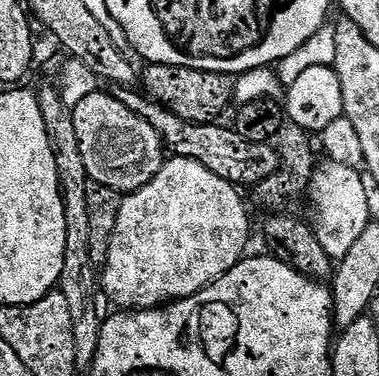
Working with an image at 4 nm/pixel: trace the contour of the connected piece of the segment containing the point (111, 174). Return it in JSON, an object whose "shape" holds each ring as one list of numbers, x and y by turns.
{"shape":[[108,91,87,95,87,99,83,99,83,103,76,105,71,112,75,135,79,135,79,151,83,151,83,164,92,184,111,187,116,193,128,195,159,175,167,160,167,150,160,135]]}

